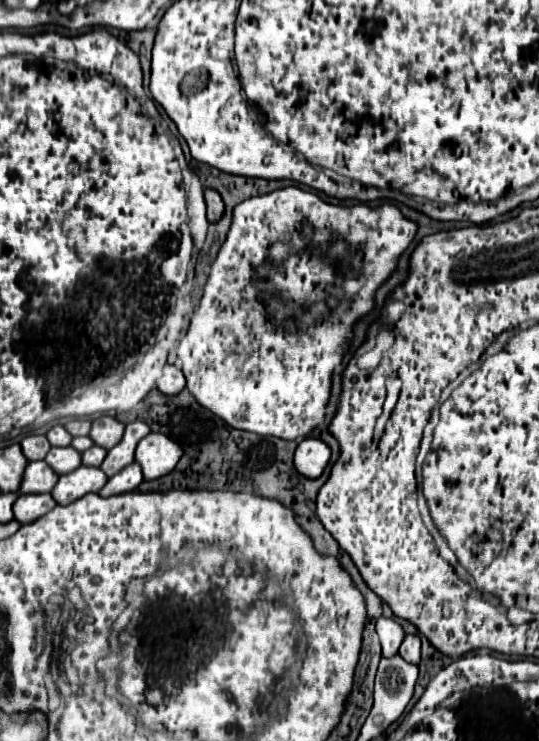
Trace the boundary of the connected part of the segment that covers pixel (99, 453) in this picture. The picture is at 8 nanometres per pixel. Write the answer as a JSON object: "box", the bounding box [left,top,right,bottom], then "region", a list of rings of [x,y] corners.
{"box":[82,446,106,466],"region":[[[92,446],[86,452],[82,452],[82,464],[84,466],[100,466],[106,456],[106,450],[100,446]]]}

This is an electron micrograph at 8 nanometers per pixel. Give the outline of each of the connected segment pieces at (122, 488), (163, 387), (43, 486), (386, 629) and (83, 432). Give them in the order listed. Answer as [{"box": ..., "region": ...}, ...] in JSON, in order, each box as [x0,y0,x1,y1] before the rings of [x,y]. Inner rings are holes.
[{"box":[100,462,142,498],"region":[[[136,462],[128,464],[124,470],[120,470],[116,476],[108,478],[106,486],[100,490],[100,494],[104,498],[108,496],[118,496],[118,494],[126,494],[126,492],[132,492],[140,486],[142,482],[142,470]]]},{"box":[158,364,186,396],"region":[[[166,364],[164,366],[164,374],[158,380],[158,390],[162,394],[166,394],[166,396],[176,396],[184,386],[186,386],[186,380],[184,380],[182,370],[178,366]]]},{"box":[20,462,60,494],"region":[[[30,462],[30,464],[26,466],[20,492],[22,492],[22,494],[50,492],[50,490],[56,486],[58,478],[60,478],[60,476],[58,476],[46,462]]]},{"box":[376,618,404,658],"region":[[[380,618],[376,624],[376,632],[380,636],[380,644],[382,644],[382,656],[390,658],[398,654],[398,648],[404,640],[404,630],[402,626],[396,622],[396,618]]]},{"box":[66,420,90,436],"region":[[[70,420],[66,424],[66,430],[72,436],[88,436],[88,432],[90,432],[90,420]]]}]

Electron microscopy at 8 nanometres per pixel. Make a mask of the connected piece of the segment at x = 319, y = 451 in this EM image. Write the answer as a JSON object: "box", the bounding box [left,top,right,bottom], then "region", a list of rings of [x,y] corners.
{"box":[294,438,330,478],"region":[[[306,438],[294,452],[294,466],[306,478],[318,478],[330,460],[330,448],[316,438]]]}

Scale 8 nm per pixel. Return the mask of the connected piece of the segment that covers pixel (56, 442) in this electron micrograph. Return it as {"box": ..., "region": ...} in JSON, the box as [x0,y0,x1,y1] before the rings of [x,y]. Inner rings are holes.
{"box":[46,426,72,446],"region":[[[54,426],[54,428],[50,428],[50,432],[46,434],[46,438],[48,438],[48,442],[50,442],[52,446],[68,446],[68,444],[72,442],[72,436],[64,430],[64,426]]]}

